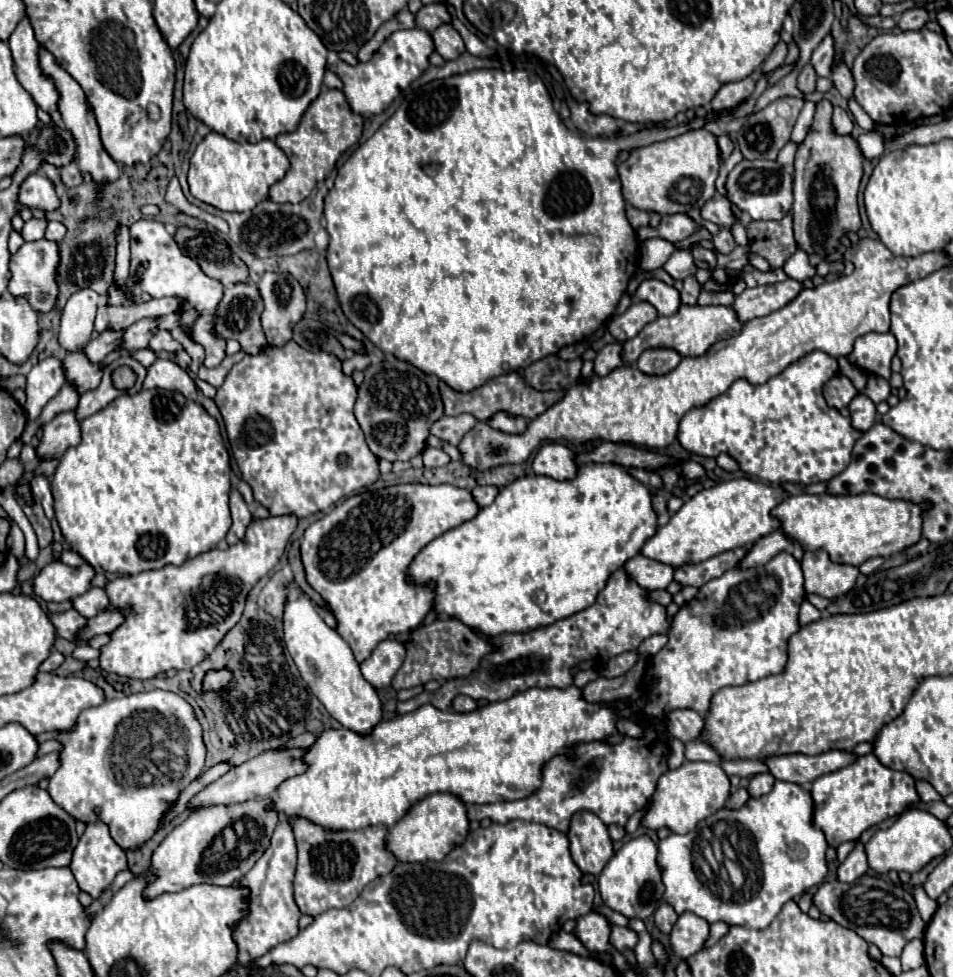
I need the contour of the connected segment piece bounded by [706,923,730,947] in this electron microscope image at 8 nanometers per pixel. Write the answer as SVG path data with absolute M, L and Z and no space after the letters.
M712 923L710 925L710 939L706 941L706 947L712 947L714 943L718 943L728 931L730 931L728 925L724 925L724 923Z

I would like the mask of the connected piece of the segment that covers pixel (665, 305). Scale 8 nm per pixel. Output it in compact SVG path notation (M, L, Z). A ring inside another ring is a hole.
M658 279L642 281L642 285L634 293L634 297L654 305L660 315L672 315L680 307L680 293L674 287L658 281Z

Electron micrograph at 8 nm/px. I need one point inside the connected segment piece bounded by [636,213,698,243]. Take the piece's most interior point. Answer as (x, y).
(673, 229)

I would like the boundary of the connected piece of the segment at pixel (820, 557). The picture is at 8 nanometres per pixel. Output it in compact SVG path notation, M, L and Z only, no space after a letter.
M824 549L804 551L802 571L804 571L806 593L808 595L816 593L826 599L834 599L834 597L844 595L850 589L854 589L856 579L860 575L858 567L854 567L854 565L830 561L830 557Z

